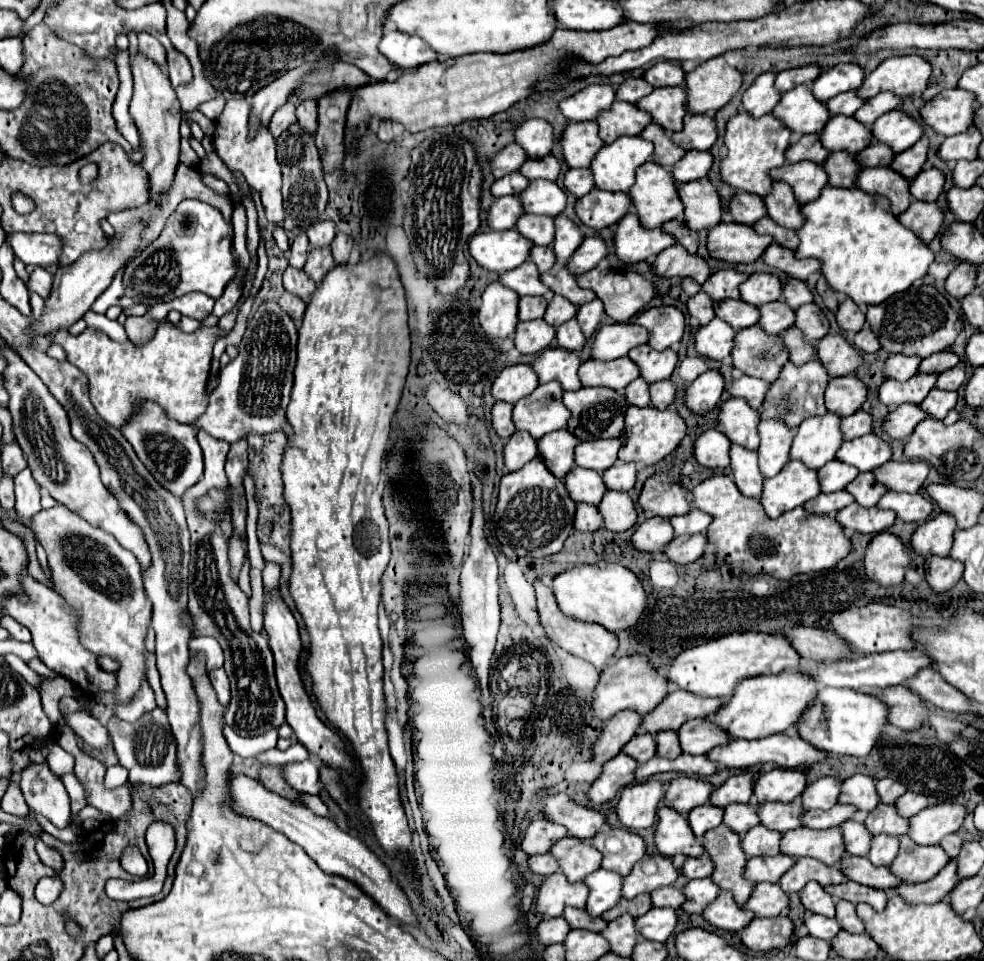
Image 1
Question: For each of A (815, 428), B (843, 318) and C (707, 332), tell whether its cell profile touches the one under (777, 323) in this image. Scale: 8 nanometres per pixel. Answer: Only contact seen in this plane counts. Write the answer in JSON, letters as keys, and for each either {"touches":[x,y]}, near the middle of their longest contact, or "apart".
{"A":"apart","B":"apart","C":"apart"}

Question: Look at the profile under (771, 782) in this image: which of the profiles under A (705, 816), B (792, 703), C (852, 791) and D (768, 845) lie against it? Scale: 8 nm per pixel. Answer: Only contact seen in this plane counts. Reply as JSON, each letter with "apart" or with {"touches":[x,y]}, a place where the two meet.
{"A":"apart","B":"apart","C":"apart","D":"apart"}

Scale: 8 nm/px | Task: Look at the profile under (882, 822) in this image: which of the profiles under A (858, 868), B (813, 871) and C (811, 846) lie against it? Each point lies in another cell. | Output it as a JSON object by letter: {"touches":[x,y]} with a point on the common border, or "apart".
{"A":"apart","B":"apart","C":"apart"}

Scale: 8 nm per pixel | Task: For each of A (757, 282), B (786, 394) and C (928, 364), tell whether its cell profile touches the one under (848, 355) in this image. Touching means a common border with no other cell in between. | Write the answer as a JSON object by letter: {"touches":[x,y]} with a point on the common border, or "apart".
{"A":"apart","B":{"touches":[824,366]},"C":"apart"}

